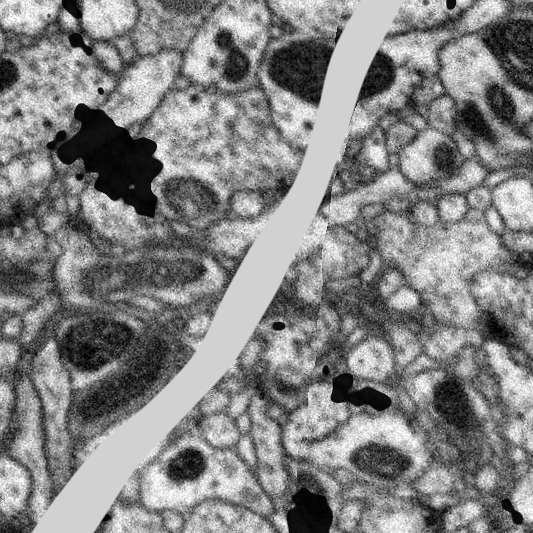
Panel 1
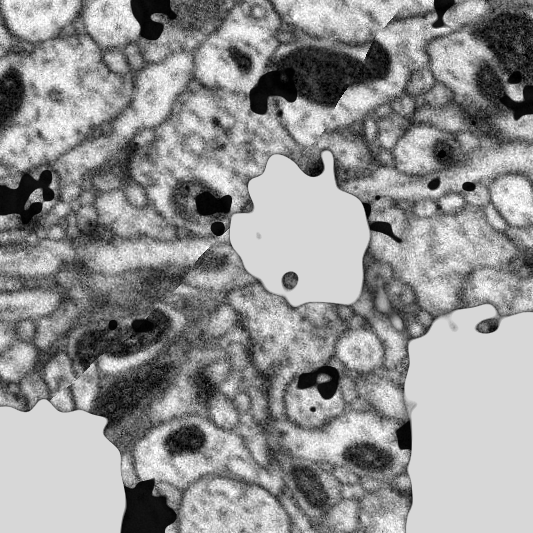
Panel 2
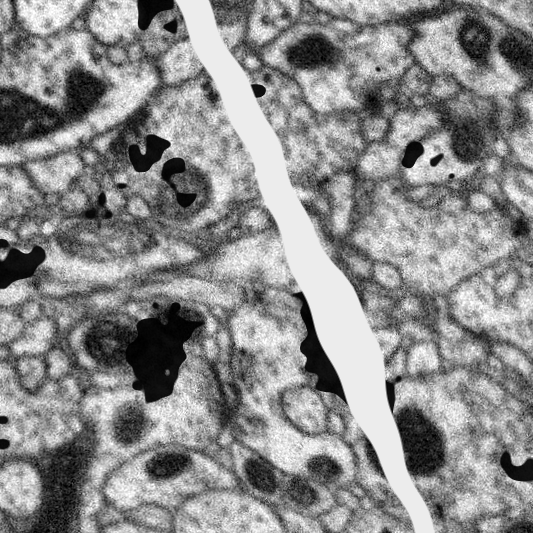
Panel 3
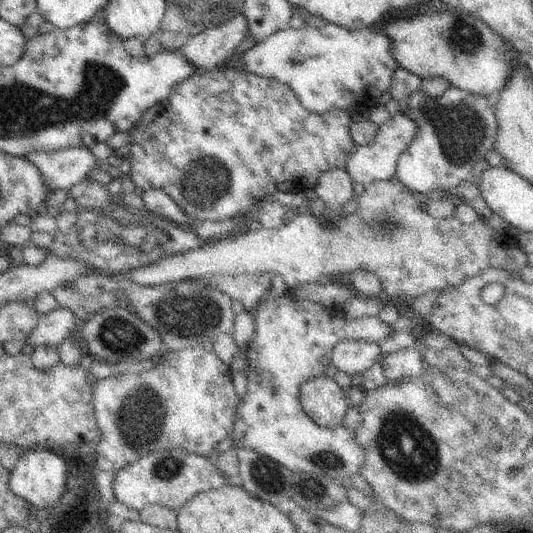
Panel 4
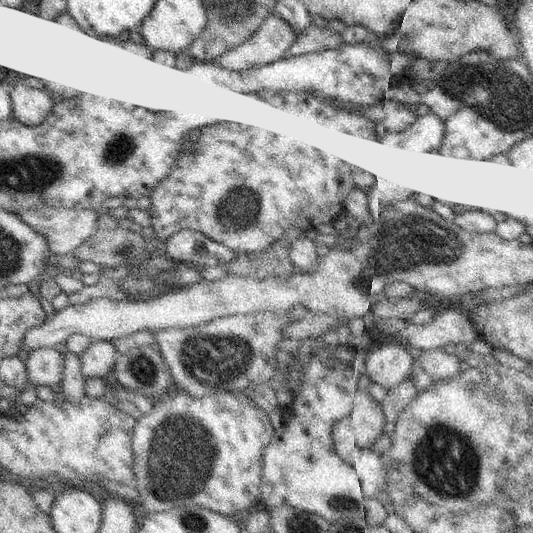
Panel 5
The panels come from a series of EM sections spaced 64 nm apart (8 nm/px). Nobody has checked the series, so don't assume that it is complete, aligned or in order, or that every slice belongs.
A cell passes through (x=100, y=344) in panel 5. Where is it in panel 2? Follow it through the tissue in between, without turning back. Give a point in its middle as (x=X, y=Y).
(x=13, y=365)

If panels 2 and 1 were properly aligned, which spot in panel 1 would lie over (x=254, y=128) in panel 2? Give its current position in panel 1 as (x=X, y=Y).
(x=245, y=119)

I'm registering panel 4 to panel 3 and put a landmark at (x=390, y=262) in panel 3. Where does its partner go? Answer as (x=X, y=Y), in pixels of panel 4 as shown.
(x=371, y=270)

